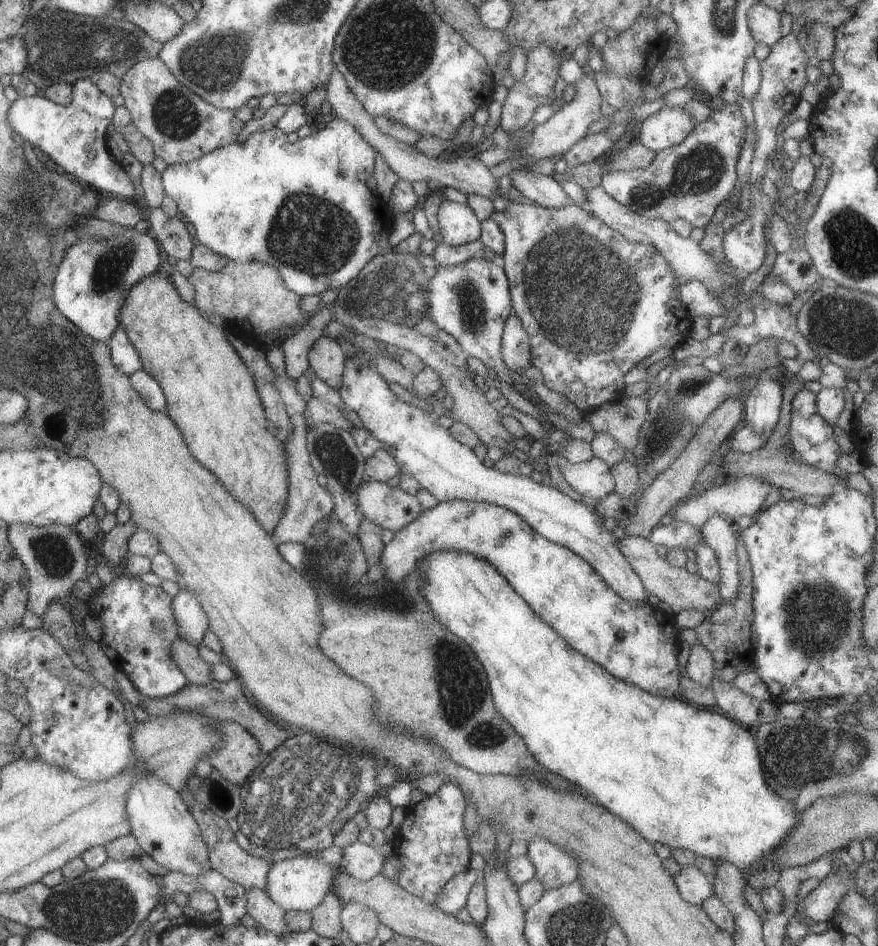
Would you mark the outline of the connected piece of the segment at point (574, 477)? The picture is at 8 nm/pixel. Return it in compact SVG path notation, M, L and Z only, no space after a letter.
M556 452L550 455L550 460L556 463L554 467L562 474L562 478L584 499L600 501L613 493L614 476L611 468L600 458L594 457L587 462L572 464L562 454Z

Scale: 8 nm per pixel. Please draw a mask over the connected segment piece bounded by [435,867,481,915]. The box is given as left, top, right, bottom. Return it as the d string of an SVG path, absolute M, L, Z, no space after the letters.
M469 867L446 882L446 886L442 888L435 906L440 908L440 910L444 910L446 914L456 915L458 910L466 907L470 890L480 880L481 872Z

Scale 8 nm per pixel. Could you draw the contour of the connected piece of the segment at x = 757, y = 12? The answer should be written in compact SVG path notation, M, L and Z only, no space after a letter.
M754 4L748 10L748 26L754 36L754 41L772 47L783 37L781 30L781 14L765 6Z

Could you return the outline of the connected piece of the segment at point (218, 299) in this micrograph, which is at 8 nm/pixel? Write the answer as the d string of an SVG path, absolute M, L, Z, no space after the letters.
M258 260L246 264L228 261L218 272L196 268L188 276L188 282L195 291L194 302L200 311L219 315L225 329L231 330L245 342L257 342L257 348L265 352L269 348L262 336L267 332L284 328L294 336L312 318L300 306L302 297L286 286L282 276L270 264Z

